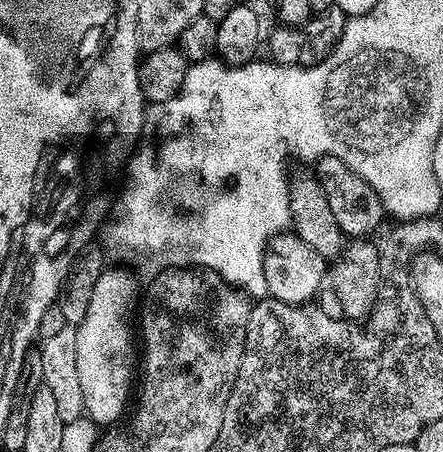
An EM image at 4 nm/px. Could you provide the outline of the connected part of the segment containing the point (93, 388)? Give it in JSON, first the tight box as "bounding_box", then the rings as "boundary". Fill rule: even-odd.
{"bounding_box":[75,268,137,427],"boundary":[[[104,268],[101,279],[93,287],[89,311],[75,330],[77,379],[81,379],[81,395],[85,395],[85,413],[99,427],[116,424],[124,416],[133,393],[131,368],[137,365],[137,349],[131,346],[131,312],[137,309],[134,280],[126,268]]]}

